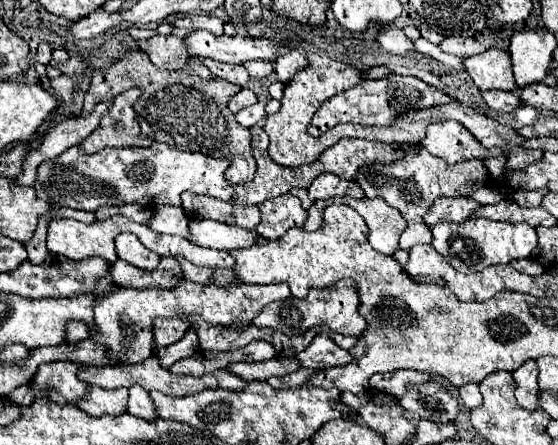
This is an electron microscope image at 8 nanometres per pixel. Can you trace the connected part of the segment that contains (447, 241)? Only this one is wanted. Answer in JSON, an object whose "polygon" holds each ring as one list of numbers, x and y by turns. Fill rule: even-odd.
{"polygon":[[483,217,467,219,463,223,441,221,433,225,433,247,441,253,449,265,459,273,477,273,485,267,509,263,513,259,527,259,537,247,537,233,527,223,507,223,507,221,491,221]]}

